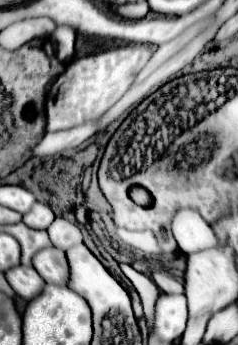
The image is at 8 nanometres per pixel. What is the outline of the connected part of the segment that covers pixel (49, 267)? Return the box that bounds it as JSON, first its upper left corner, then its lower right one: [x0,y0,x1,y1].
[33,247,69,285]

